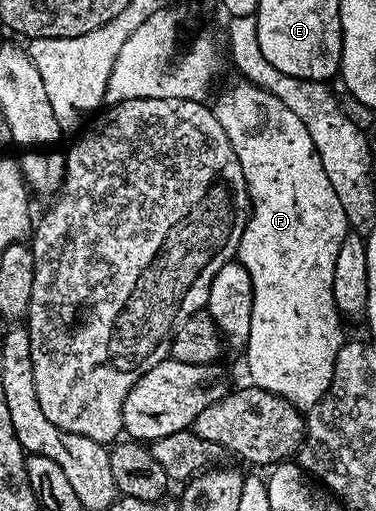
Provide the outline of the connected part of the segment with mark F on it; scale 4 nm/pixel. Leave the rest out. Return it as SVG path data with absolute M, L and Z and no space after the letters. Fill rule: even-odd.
M240 81L237 87L228 87L214 102L214 110L218 117L218 125L226 129L226 137L230 137L230 145L234 145L234 153L238 153L238 161L242 165L242 173L246 177L248 186L248 198L250 200L250 214L244 224L244 232L240 238L240 250L238 261L250 273L252 288L254 289L254 309L250 313L250 337L246 354L248 354L248 375L255 386L266 389L278 397L282 397L288 403L298 408L307 409L314 406L320 398L330 389L334 377L334 365L341 349L344 348L346 336L342 316L334 301L334 265L338 258L338 249L342 246L343 237L350 230L347 217L344 216L342 204L338 196L331 188L330 180L322 169L322 163L318 157L318 151L314 142L310 139L302 120L282 103L278 97L271 95L268 91L257 87L252 82Z

